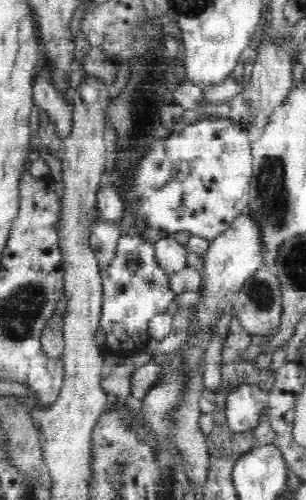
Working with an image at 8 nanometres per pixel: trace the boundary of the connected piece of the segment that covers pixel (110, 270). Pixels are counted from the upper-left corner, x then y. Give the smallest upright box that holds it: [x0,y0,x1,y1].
[99,234,172,351]

